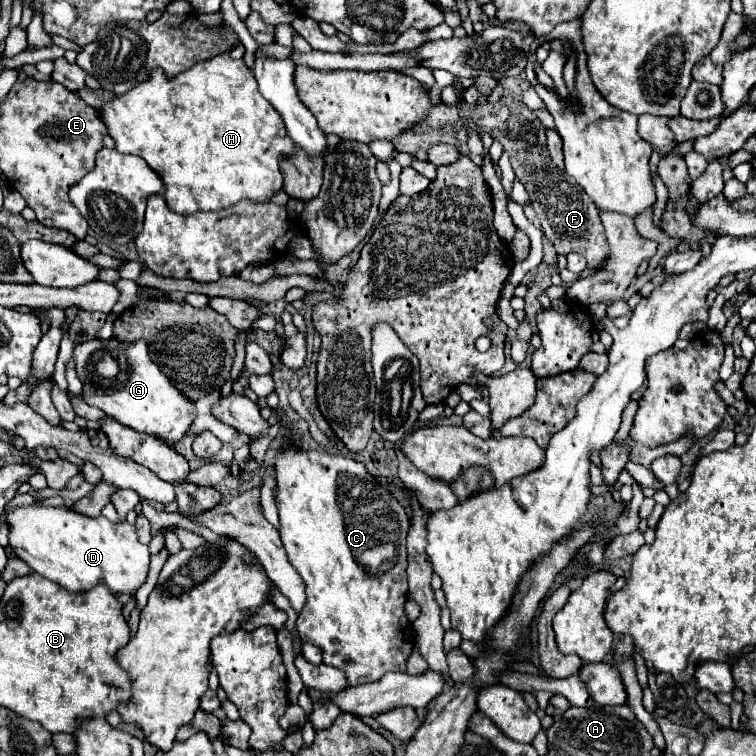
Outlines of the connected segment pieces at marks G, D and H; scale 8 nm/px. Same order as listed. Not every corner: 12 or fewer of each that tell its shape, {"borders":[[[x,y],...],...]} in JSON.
{"borders":[[[144,340],[74,350],[86,404],[174,444],[194,402]],[[66,506],[6,512],[32,572],[138,590],[150,552],[128,522]],[[228,54],[102,104],[176,214],[282,188],[294,150]]]}

